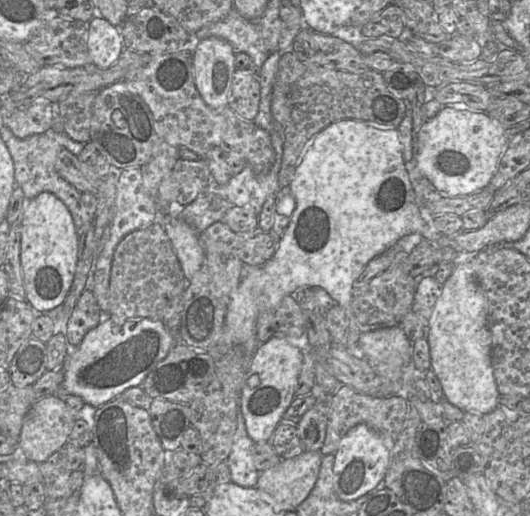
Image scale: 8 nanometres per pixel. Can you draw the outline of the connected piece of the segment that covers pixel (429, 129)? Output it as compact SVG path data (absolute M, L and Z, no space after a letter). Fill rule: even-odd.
M444 106L421 127L416 160L434 189L446 192L450 197L468 196L489 186L507 142L507 128L487 112Z

